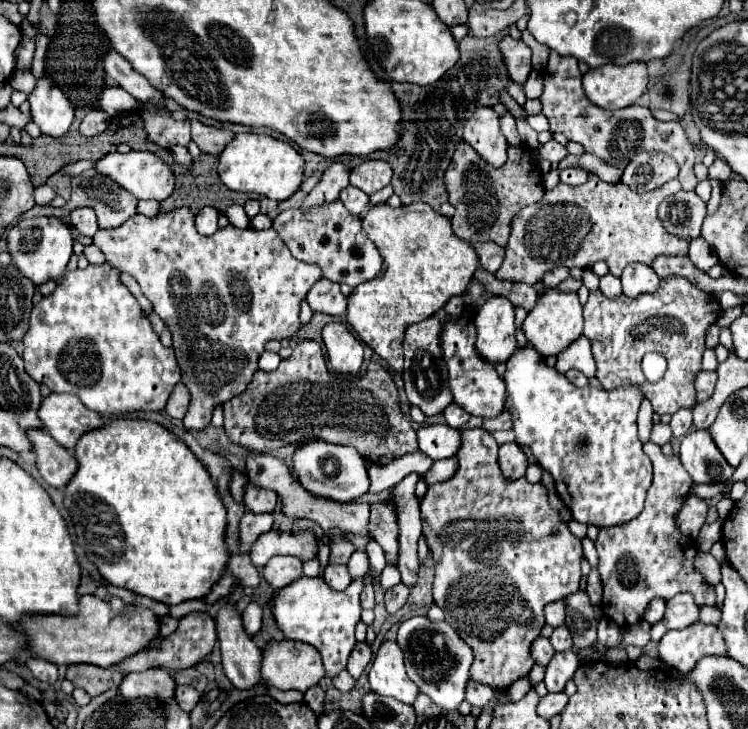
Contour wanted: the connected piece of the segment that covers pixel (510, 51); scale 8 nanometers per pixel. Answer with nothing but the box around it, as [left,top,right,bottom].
[498,37,530,85]

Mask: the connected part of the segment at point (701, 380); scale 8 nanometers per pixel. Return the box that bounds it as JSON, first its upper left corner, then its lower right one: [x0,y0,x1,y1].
[694,371,716,401]

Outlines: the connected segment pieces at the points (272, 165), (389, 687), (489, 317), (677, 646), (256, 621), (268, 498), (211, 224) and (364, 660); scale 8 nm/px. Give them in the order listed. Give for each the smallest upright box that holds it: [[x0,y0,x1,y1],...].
[[218,133,304,201],[368,641,420,705],[476,295,516,363],[658,621,726,671],[242,601,262,635],[244,483,278,513],[196,207,220,235],[346,643,370,679]]

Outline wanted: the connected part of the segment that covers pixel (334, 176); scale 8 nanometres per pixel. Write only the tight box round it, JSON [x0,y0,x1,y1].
[302,161,348,209]

